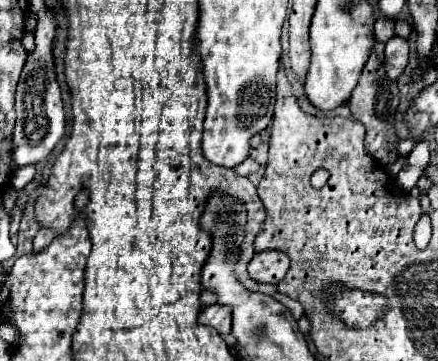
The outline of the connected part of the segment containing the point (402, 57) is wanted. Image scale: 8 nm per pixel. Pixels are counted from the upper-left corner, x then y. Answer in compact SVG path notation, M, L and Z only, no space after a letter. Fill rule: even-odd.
M394 36L386 42L386 60L384 60L384 64L386 64L386 74L392 80L396 80L404 72L404 68L408 64L408 42L404 38Z

